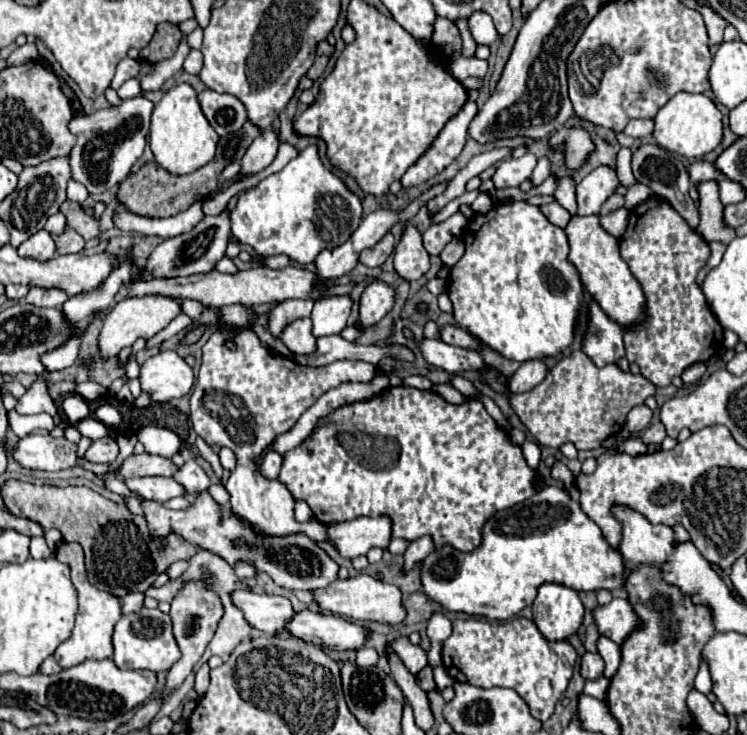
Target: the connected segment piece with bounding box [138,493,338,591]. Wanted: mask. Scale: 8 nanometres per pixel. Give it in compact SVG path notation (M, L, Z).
M200 493L198 499L184 511L172 511L166 509L162 503L154 503L148 499L138 501L142 503L142 511L150 527L150 537L154 541L160 541L170 533L178 533L184 539L192 539L192 545L222 557L230 565L234 565L236 561L246 561L254 565L258 571L268 573L276 585L286 587L290 591L296 589L316 591L318 587L328 587L334 579L338 579L338 565L306 535L288 535L288 537L256 535L250 525L240 521L224 505L218 505L208 493Z

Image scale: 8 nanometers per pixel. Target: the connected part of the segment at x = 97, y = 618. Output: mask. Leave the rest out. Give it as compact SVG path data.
M60 543L54 557L70 567L72 583L78 591L78 613L76 613L76 625L72 635L56 649L54 659L60 663L60 667L68 669L74 667L86 659L108 659L112 657L112 629L116 621L120 619L120 599L116 595L110 595L108 591L96 589L86 575L84 565L84 552L78 543Z

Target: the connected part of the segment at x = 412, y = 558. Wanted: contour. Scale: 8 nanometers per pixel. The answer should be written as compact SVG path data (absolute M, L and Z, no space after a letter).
M422 537L422 539L412 541L410 547L408 547L408 551L404 553L402 573L408 573L418 561L422 561L426 555L430 555L430 551L434 551L434 545L432 545L430 537Z

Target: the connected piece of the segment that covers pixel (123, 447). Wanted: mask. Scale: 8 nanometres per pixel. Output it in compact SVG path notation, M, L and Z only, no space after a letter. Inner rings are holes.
M28 435L24 439L20 439L14 447L14 459L28 467L28 469L42 469L42 471L60 471L60 469L70 469L70 467L82 467L82 469L88 469L97 475L104 475L105 473L115 473L120 469L122 461L133 453L134 447L138 442L136 435L131 436L119 436L117 438L117 444L119 447L119 455L116 461L111 464L102 463L90 463L86 457L78 457L78 445L68 441L66 437L60 437L60 439L54 439L52 435Z

